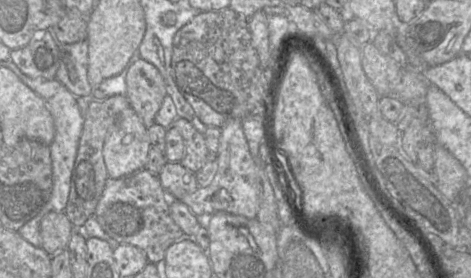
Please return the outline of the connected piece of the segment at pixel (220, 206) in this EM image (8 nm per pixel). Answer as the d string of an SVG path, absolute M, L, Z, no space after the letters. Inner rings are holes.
M228 120L221 127L220 144L216 155L218 168L212 182L207 187L199 187L180 201L195 215L223 211L246 218L255 218L258 211L257 166L249 151L242 121Z

